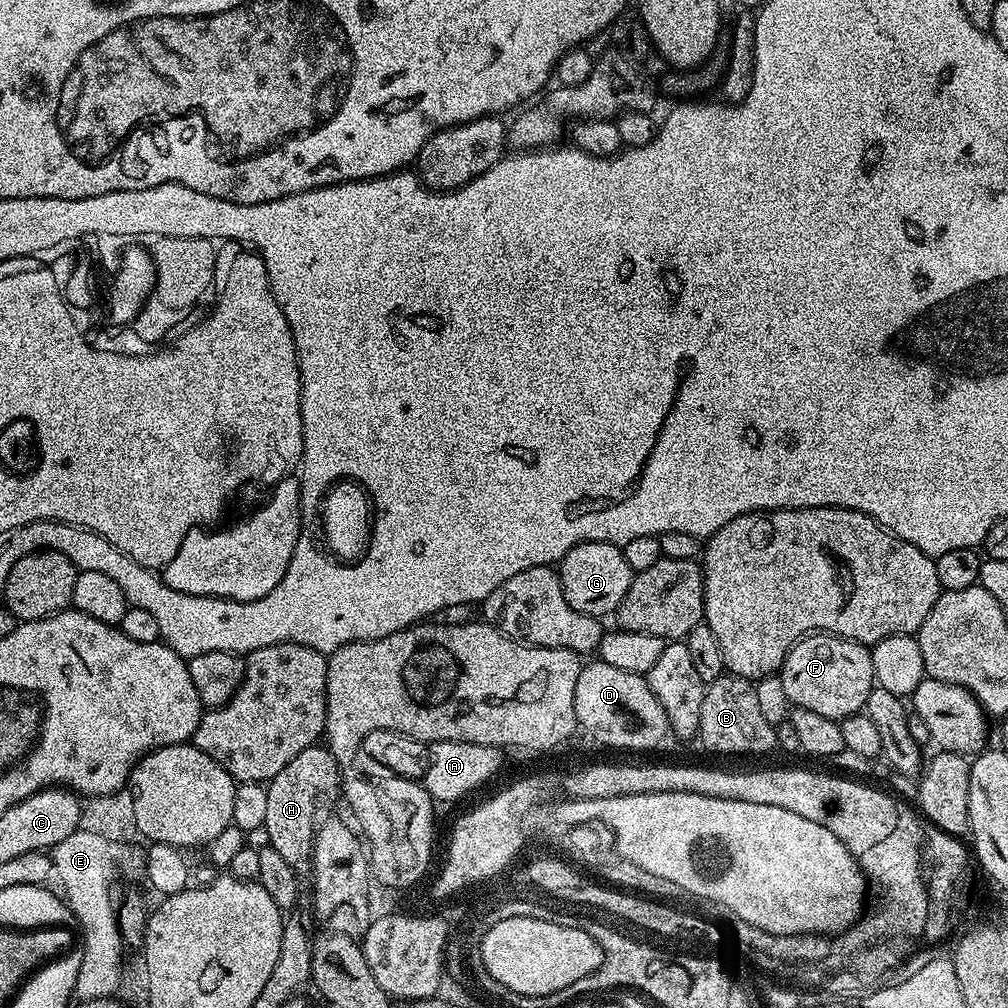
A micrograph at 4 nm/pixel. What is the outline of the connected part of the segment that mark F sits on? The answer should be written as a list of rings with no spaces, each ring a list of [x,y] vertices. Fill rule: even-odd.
[[[813,634],[797,642],[780,667],[778,679],[789,705],[814,710],[814,714],[837,722],[857,715],[876,684],[871,651],[835,634]]]

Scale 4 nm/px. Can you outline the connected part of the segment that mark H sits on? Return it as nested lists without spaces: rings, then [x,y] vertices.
[[[315,744],[302,750],[293,761],[288,762],[267,783],[263,833],[266,832],[269,847],[277,850],[286,862],[300,872],[311,863],[313,838],[318,823],[319,800],[332,797],[339,791],[342,781],[337,760],[333,758],[331,751],[320,744]]]

